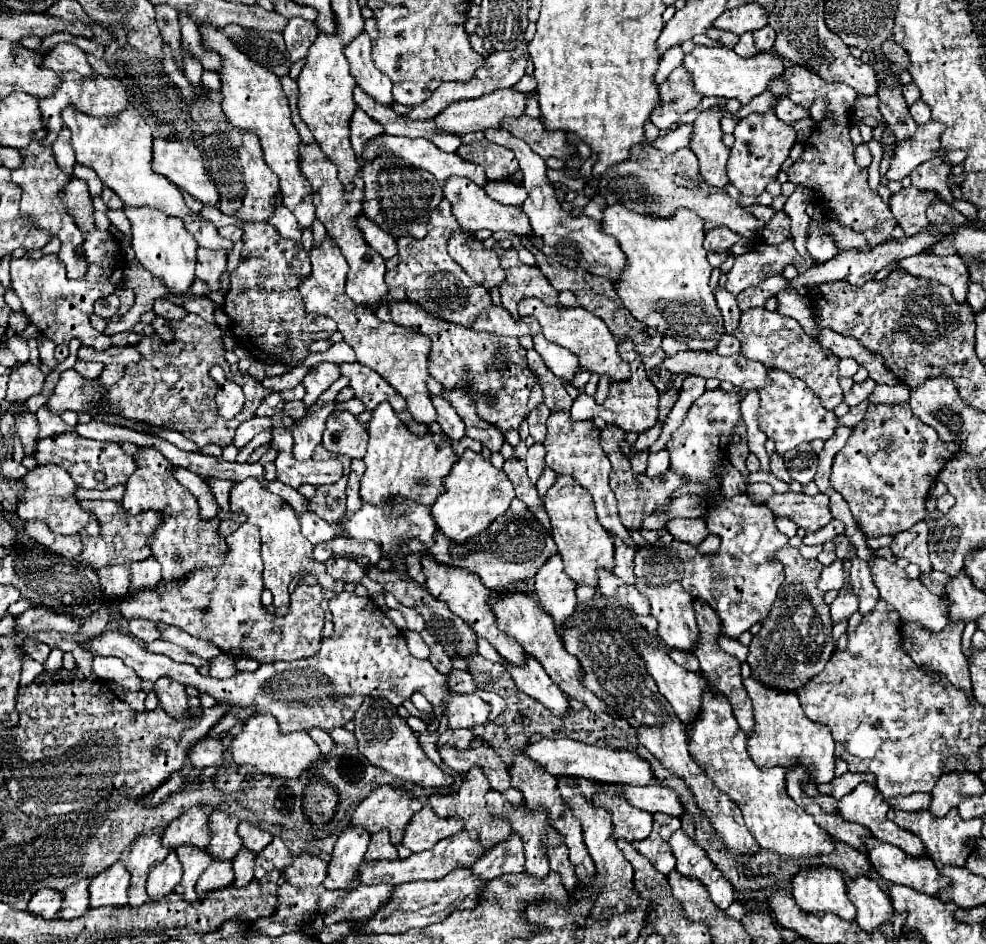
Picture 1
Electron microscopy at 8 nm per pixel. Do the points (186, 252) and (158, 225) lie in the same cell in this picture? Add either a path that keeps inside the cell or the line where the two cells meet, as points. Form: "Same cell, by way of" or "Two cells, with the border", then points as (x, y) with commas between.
Same cell, by way of (187, 244), (179, 242)

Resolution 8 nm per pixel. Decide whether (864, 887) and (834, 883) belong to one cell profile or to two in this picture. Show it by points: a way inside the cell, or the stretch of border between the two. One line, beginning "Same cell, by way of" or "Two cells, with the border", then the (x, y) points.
Two cells, with the border (847, 886), (846, 892), (848, 898), (850, 899), (850, 902), (854, 904), (856, 909), (855, 920)

